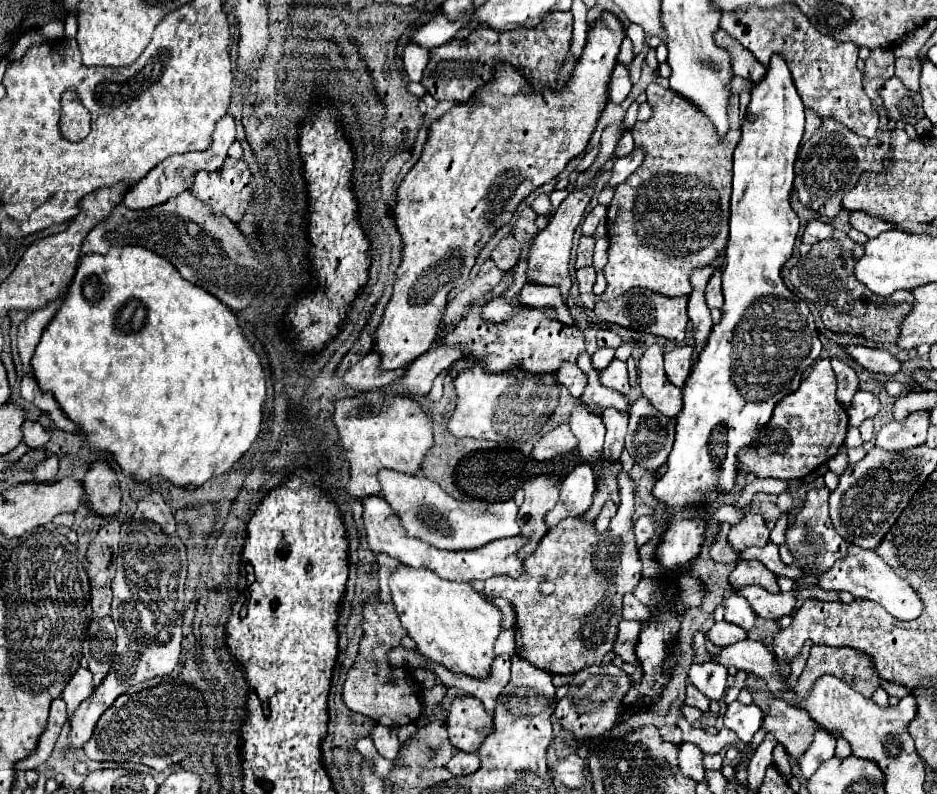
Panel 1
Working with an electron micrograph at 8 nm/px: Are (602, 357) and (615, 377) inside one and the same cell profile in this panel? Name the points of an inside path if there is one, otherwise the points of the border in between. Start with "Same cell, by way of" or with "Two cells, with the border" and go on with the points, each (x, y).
Two cells, with the border (599, 372), (603, 371), (606, 367), (608, 367), (608, 365), (615, 358)

